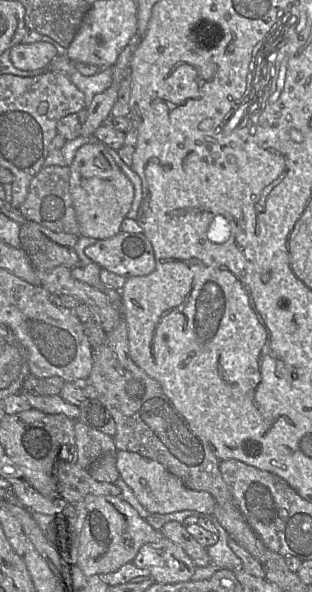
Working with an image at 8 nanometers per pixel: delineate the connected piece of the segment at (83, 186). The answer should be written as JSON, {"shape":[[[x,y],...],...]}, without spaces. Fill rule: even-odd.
{"shape":[[[101,141],[81,146],[70,169],[70,193],[81,236],[103,240],[117,235],[134,200],[133,183]]]}

